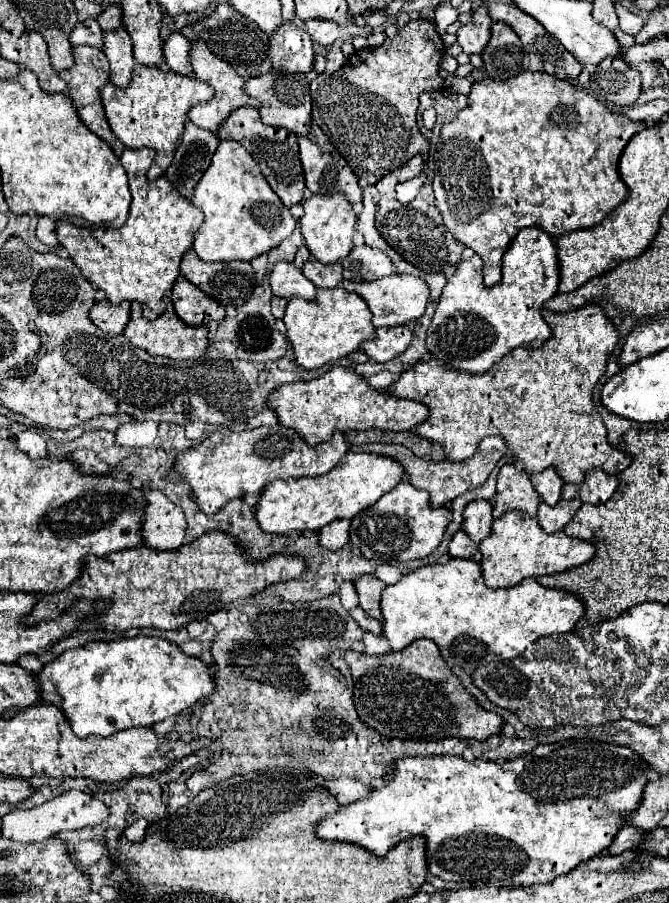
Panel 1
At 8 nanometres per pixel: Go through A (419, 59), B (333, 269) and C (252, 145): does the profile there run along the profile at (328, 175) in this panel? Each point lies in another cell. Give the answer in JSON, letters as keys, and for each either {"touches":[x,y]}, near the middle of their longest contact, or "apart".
{"A":{"touches":[337,150]},"B":"apart","C":{"touches":[300,161]}}

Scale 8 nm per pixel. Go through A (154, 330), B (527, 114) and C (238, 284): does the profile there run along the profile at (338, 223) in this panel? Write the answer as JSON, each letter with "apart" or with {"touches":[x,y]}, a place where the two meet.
{"A":"apart","B":"apart","C":"apart"}

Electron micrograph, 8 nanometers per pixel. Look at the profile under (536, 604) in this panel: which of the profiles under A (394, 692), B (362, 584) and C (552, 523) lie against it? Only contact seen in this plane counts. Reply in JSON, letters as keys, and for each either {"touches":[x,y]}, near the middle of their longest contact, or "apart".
{"A":{"touches":[431,641]},"B":{"touches":[379,603]},"C":"apart"}

